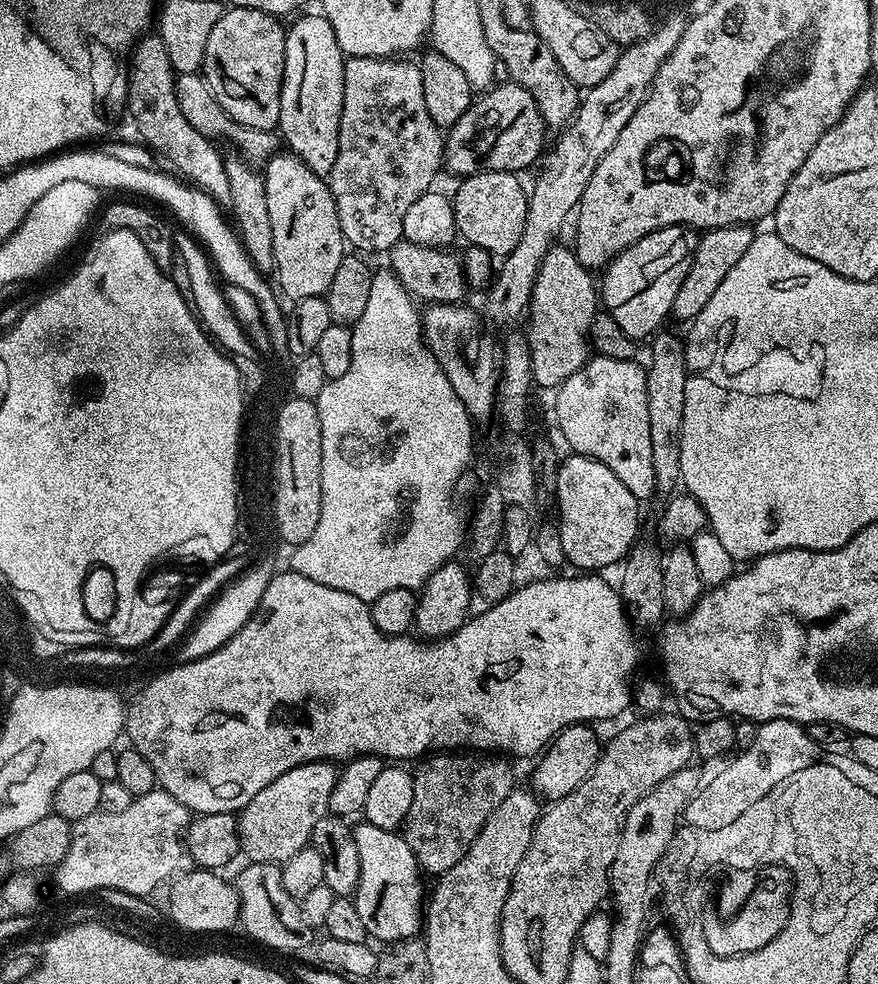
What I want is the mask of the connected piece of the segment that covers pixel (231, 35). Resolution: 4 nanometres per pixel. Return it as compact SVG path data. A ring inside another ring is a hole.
M229 7L206 42L202 75L213 98L243 128L273 131L280 122L280 91L284 77L285 25L253 8Z

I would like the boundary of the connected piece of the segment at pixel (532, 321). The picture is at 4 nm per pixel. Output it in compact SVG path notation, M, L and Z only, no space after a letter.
M553 246L548 249L548 253L542 258L542 266L538 266L538 274L534 282L532 290L532 300L529 301L526 309L526 321L528 320L528 328L526 327L526 335L528 337L528 349L530 350L530 366L532 367L532 382L537 389L549 388L555 390L560 385L566 382L566 378L570 378L570 374L574 374L583 366L587 360L590 359L590 341L588 335L590 334L590 322L594 322L596 313L598 311L598 284L594 279L592 281L593 273L582 266L582 262L578 262L575 251L571 247L560 248L561 246Z

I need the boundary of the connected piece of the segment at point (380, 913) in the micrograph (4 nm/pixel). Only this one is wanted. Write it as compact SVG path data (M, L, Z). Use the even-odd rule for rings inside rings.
M367 822L357 823L352 833L358 846L360 867L354 899L362 926L366 926L373 941L409 940L421 931L422 905L426 900L426 888L424 892L420 885L422 869L416 863L410 846L399 831L382 830Z

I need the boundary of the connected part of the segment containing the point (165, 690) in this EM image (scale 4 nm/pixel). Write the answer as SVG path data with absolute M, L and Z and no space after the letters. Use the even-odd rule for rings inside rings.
M291 570L277 571L266 586L266 592L248 623L229 641L206 657L177 663L176 668L154 677L141 690L140 697L133 704L127 705L127 743L148 757L150 766L154 766L159 787L178 798L178 802L187 806L189 813L206 816L223 812L239 813L248 805L250 798L254 798L258 790L270 786L274 778L286 774L286 770L294 770L294 766L308 764L311 760L347 762L353 756L373 755L388 762L408 762L404 760L415 761L433 750L479 750L484 754L535 757L543 753L563 728L569 728L572 724L596 722L592 720L612 720L615 716L622 715L628 704L630 708L632 675L635 674L636 663L640 660L640 648L636 645L637 633L628 619L628 613L624 611L624 601L621 600L619 591L613 585L611 588L606 581L599 580L596 577L599 575L572 575L576 576L552 576L549 580L521 583L505 600L485 607L485 612L478 613L473 620L472 617L465 619L458 631L429 642L424 638L411 640L413 637L408 634L388 636L380 632L372 621L371 607L365 601L354 598L354 594L346 594L346 590L334 590L330 586L310 582L310 578Z

